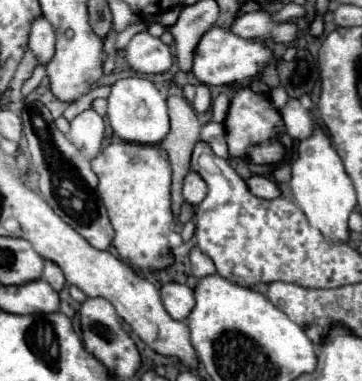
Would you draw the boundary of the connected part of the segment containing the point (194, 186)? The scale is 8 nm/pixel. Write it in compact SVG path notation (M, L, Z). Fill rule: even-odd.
M189 172L185 178L185 186L183 186L183 196L189 204L197 206L207 192L207 184L201 180L201 176L197 176L197 172Z

